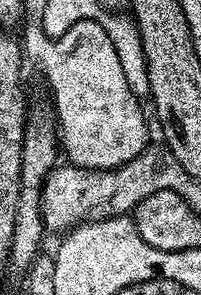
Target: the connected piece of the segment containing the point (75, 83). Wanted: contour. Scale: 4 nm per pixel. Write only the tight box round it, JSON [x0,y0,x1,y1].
[22,19,150,172]

